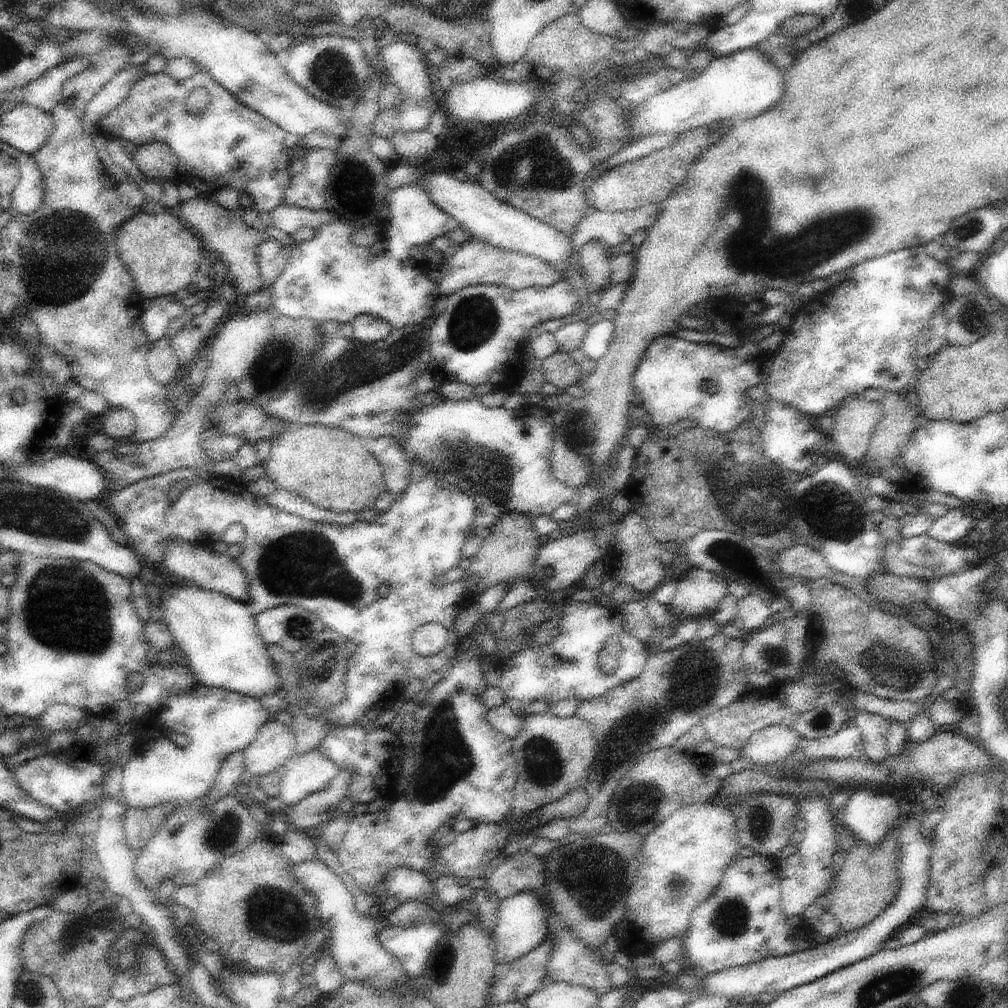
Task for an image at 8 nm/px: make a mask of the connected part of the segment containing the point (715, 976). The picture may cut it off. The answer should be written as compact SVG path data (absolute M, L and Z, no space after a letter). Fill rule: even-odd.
M914 804L912 812L904 822L897 826L900 828L900 846L902 856L900 860L900 890L896 900L886 910L875 918L863 929L839 934L832 940L820 942L813 947L810 946L790 956L768 957L756 964L725 968L718 972L702 974L704 988L698 992L698 997L708 994L722 994L730 1001L749 999L751 996L760 997L766 992L786 992L797 986L814 982L822 975L830 974L840 967L850 966L865 958L874 956L883 948L883 944L890 938L895 938L896 932L904 928L910 918L920 909L925 908L928 898L928 885L930 884L930 860L936 846L936 832L924 831L922 821L929 814L929 810L923 808L922 804Z

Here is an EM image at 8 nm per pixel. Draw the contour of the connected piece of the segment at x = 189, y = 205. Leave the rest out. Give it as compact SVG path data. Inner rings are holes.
M199 193L194 198L182 201L176 212L186 225L197 233L207 251L217 251L222 261L236 276L238 290L240 290L240 294L244 294L243 298L266 288L266 282L264 282L264 276L262 276L262 270L258 264L260 244L264 244L269 239L266 231L249 227L242 221L240 212L233 213L231 210L226 210L217 201L202 198ZM221 217L227 222L225 228L221 228L218 223L218 219Z

